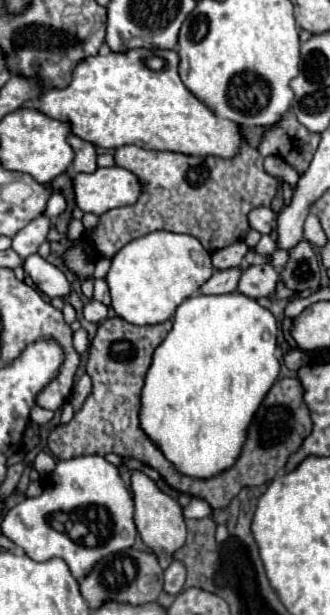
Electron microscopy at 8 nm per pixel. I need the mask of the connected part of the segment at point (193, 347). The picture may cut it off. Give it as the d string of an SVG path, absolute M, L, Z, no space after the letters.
M239 292L211 294L211 296L199 294L199 296L185 298L177 306L175 316L173 316L173 328L167 334L167 338L161 342L161 346L155 350L149 374L145 378L145 386L143 386L143 394L141 394L141 428L149 434L149 438L153 438L153 442L157 442L157 446L161 446L161 452L165 454L165 458L169 458L169 462L173 462L177 466L177 470L181 470L181 474L189 474L195 478L209 478L209 474L217 476L235 464L235 460L241 454L241 442L245 442L245 430L247 430L253 414L257 412L261 398L265 398L265 394L269 392L269 386L273 386L273 382L279 376L279 360L275 356L275 350L277 350L275 316L267 308L263 308L255 298L249 298Z

